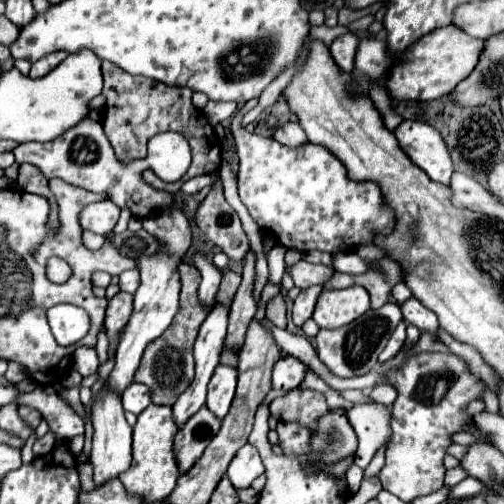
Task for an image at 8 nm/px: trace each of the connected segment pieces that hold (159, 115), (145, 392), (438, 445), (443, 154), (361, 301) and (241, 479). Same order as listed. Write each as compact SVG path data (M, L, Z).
M103 61L103 81L105 81L105 85L103 85L101 93L105 95L105 107L101 109L103 111L101 125L103 125L105 135L107 135L119 161L129 163L133 159L143 159L147 155L147 139L161 131L177 131L189 141L191 155L193 155L189 171L177 183L165 183L153 171L143 171L141 177L147 185L151 185L153 189L167 191L167 193L177 193L181 189L181 185L185 181L189 181L191 177L219 169L221 141L215 135L209 121L205 119L203 111L193 107L193 103L191 103L193 91L191 89L167 87L167 85L161 85L159 81L149 81L147 77L129 75L121 67L117 67L109 61Z
M131 383L123 391L123 409L125 411L131 411L131 413L139 415L149 403L151 403L149 389L143 383Z
M421 333L421 337L417 339L417 343L411 347L411 349L401 349L391 361L385 361L377 367L373 367L367 375L361 375L361 377L349 377L349 379L341 379L337 375L333 375L321 361L313 361L311 367L313 371L331 387L331 389L337 389L337 391L343 391L343 389L371 389L375 387L381 377L387 379L389 385L393 385L397 389L397 399L393 403L393 409L391 409L391 441L385 449L385 467L381 469L379 473L379 479L383 483L383 489L387 489L389 493L397 495L401 501L413 501L417 497L423 497L423 495L429 495L437 489L443 487L443 475L445 475L445 467L443 467L443 457L447 453L447 447L453 443L451 437L455 433L461 433L465 431L471 423L473 423L473 417L467 413L467 405L475 399L481 399L483 391L485 391L485 385L469 371L467 363L453 355L449 349L443 351L441 349L441 341L435 341L431 337L431 333Z
M407 119L395 129L395 137L407 157L411 157L411 161L431 177L431 181L449 185L449 177L453 173L449 149L431 125Z
M363 287L323 289L313 319L323 329L343 327L369 309L369 293Z
M249 443L237 451L237 455L233 457L233 461L229 463L229 469L227 469L227 477L231 479L231 483L237 489L249 487L253 483L253 479L257 479L261 473L263 473L261 457L259 457L257 449Z

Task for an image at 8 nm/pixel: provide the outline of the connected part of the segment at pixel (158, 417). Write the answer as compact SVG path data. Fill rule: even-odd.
M151 403L137 417L137 423L133 427L133 461L131 461L131 467L119 475L127 493L139 495L145 503L157 503L169 497L169 493L173 491L179 479L179 469L173 457L175 431L177 431L177 425L171 419L171 407L161 407Z

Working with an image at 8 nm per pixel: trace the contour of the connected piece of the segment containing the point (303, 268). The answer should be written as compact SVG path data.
M299 261L295 263L291 269L291 275L293 275L293 281L297 287L305 289L305 287L311 287L311 285L323 285L325 281L329 281L335 273L333 267L327 267L327 265L313 265L313 263L307 263L307 261Z

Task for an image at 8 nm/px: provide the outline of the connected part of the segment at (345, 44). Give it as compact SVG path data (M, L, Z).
M345 33L345 35L339 35L333 43L331 43L331 55L333 59L337 61L337 65L343 69L343 71L353 71L355 69L355 53L357 53L357 45L359 45L359 39L355 33Z

